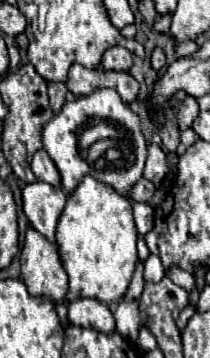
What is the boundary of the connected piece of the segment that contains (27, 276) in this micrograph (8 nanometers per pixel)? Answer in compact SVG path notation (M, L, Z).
M32 226L26 230L24 248L20 252L22 280L32 296L46 296L62 302L68 290L68 274L58 254L58 244L46 240Z

